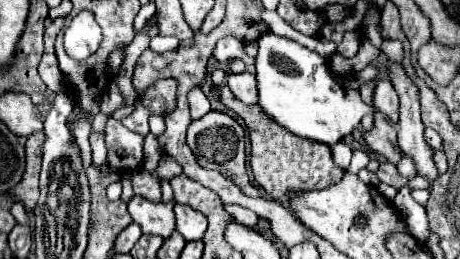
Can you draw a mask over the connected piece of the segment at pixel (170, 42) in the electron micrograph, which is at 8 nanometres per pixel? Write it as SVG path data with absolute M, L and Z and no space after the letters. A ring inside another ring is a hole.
M159 35L159 37L153 37L151 43L149 43L149 49L151 51L157 51L157 53L163 53L163 51L173 51L179 47L179 39L177 37L165 37L165 35Z

